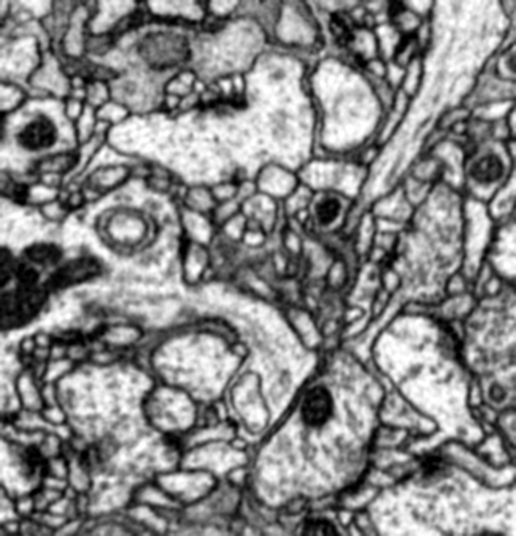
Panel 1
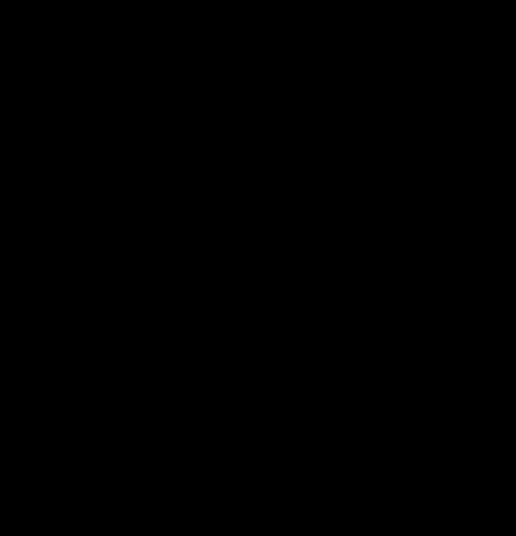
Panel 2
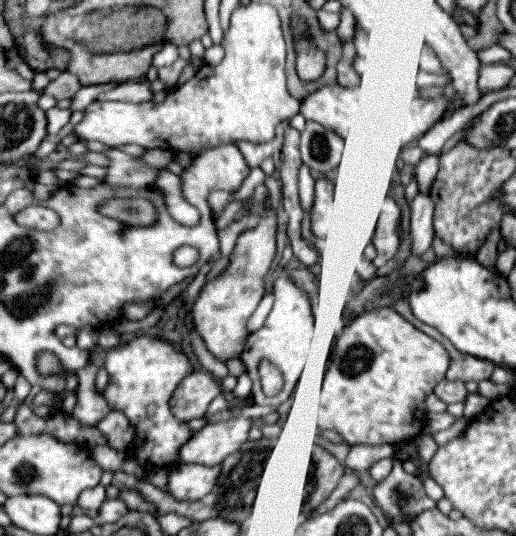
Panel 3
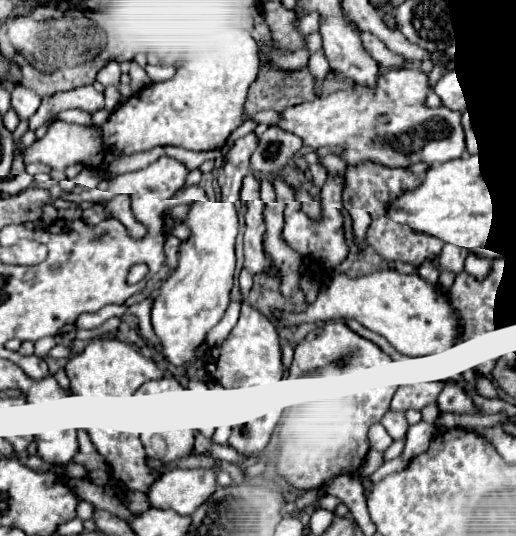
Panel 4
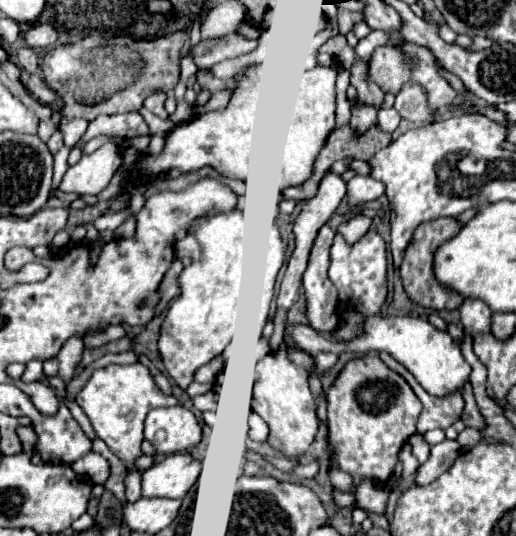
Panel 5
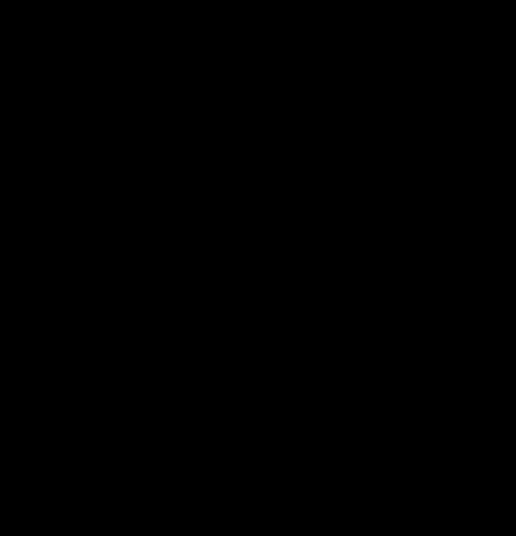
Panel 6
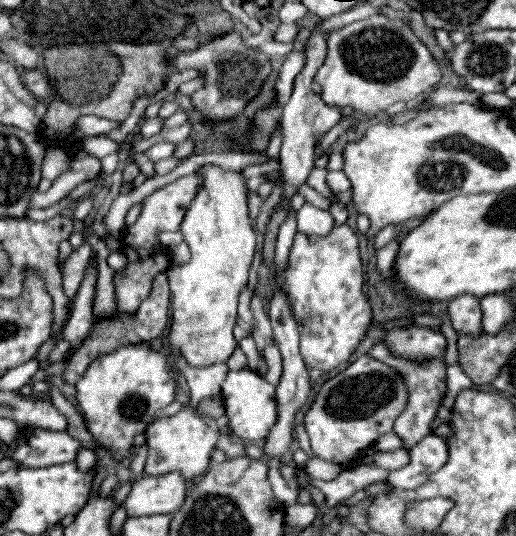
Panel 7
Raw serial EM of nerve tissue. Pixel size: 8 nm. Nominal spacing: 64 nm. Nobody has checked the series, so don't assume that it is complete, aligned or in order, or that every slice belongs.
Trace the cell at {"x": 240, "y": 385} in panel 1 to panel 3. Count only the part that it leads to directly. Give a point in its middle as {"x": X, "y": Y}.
{"x": 272, "y": 382}

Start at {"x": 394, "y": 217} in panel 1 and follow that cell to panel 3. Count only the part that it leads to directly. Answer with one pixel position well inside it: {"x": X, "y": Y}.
{"x": 412, "y": 154}

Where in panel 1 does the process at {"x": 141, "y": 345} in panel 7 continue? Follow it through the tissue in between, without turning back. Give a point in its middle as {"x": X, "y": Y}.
{"x": 103, "y": 400}

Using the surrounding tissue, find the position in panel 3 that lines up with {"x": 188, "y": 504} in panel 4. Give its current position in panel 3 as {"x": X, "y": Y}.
{"x": 211, "y": 458}

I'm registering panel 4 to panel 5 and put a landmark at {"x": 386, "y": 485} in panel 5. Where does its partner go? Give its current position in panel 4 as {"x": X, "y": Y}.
{"x": 355, "y": 468}

